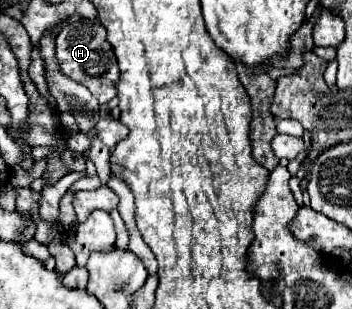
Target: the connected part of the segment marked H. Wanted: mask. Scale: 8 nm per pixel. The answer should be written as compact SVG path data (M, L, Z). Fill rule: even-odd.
M75 18L65 24L65 28L61 28L61 32L57 34L57 60L61 64L61 72L87 86L101 104L117 96L115 82L119 80L119 68L113 48L105 38L105 26L101 22L89 18Z

